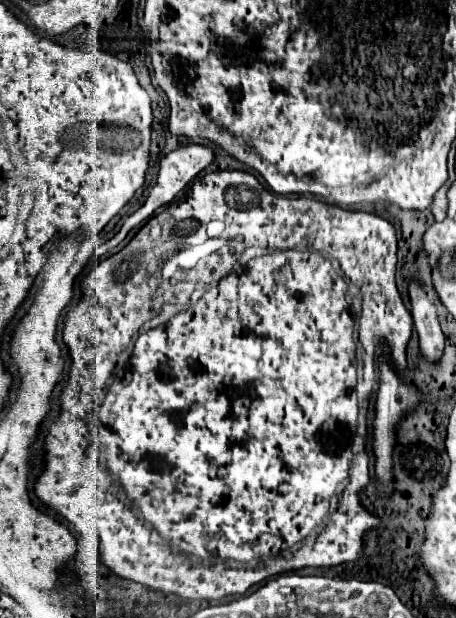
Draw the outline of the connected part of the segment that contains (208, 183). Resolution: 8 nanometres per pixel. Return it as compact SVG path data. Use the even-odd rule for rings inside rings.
M214 171L214 173L206 173L206 175L202 175L202 177L198 177L198 179L196 179L196 181L192 181L192 183L190 183L190 185L188 185L188 187L186 187L186 189L184 189L184 197L180 197L180 201L174 201L174 203L172 203L172 205L168 205L168 207L166 207L166 209L164 209L164 211L162 211L162 213L160 213L160 215L156 215L156 217L152 217L152 219L150 219L150 221L148 221L148 223L146 223L146 225L144 225L144 227L142 227L142 229L140 229L140 231L138 231L138 233L136 233L136 235L134 235L134 239L132 239L132 241L130 241L130 243L128 243L128 245L126 245L126 247L124 247L124 249L122 249L122 251L118 251L118 253L114 253L114 255L110 255L110 257L108 257L108 259L104 259L104 261L102 261L102 263L100 263L100 265L98 265L98 267L96 267L96 269L94 269L94 271L92 271L92 273L90 273L90 275L88 275L88 277L86 277L86 279L84 279L84 283L82 283L82 289L84 289L84 297L82 297L82 301L80 301L80 303L78 303L78 305L76 305L76 307L74 307L74 309L72 309L72 311L70 311L70 313L68 313L68 317L66 317L66 325L64 325L64 341L66 341L66 345L68 345L68 349L70 349L70 357L72 357L72 365L70 365L70 381L68 381L68 387L66 387L66 389L64 389L64 393L62 393L62 395L60 395L60 403L62 403L62 405L60 405L60 407L62 407L62 409L60 409L60 415L58 415L58 419L56 419L56 421L54 421L54 423L52 423L52 425L50 425L50 429L48 429L48 435L46 435L46 467L44 467L44 471L42 471L42 475L40 475L40 477L38 477L38 479L44 479L44 475L48 475L48 483L46 483L46 479L44 479L44 481L36 481L36 495L38 495L38 497L40 497L40 499L42 499L42 501L46 501L46 503L48 503L48 505L50 505L50 507L52 507L52 509L54 509L54 511L56 511L56 513L60 513L60 515L62 515L62 517L64 517L64 519L66 519L66 521L70 521L70 523L72 523L72 521L78 521L78 519L82 519L82 515L78 515L78 513L84 513L84 517L90 517L90 519L92 519L92 521L94 521L94 523L96 523L96 527L98 527L98 533L100 533L100 541L102 541L102 543L100 543L100 547L102 547L102 561L104 561L104 565L106 565L106 567L108 567L108 569L112 569L112 571L114 571L114 573L116 573L116 575L120 575L120 577L124 577L124 579L130 579L130 581L138 581L138 583L142 583L142 585L146 585L146 587L150 587L150 589L156 589L156 591L162 591L162 593L174 593L174 595L180 595L180 597L184 597L184 599L206 599L206 601L212 601L212 599L222 599L222 597L226 597L226 595L242 595L242 593L246 593L246 591L248 591L248 589L250 589L250 587L252 587L252 585L256 585L256 583L260 583L260 581L264 581L264 580L266 580L266 579L269 579L269 578L271 578L271 577L274 577L274 576L275 576L275 575L280 575L280 574L283 574L283 573L285 573L285 572L288 572L288 571L290 571L290 569L293 569L293 570L299 570L299 569L300 569L300 567L308 567L308 565L312 565L312 567L332 567L332 565L340 565L340 563L346 563L346 561L356 561L356 559L358 559L358 557L360 557L360 551L362 551L362 537L364 537L364 533L366 533L366 531L370 531L370 529L372 529L372 527L378 527L378 523L380 523L380 521L378 521L378 519L376 519L376 517L374 517L374 515L370 515L370 513L368 513L368 511L366 511L366 509L364 509L364 507L362 507L362 505L360 505L360 500L359 500L359 492L360 492L360 491L361 491L361 490L362 490L362 489L363 489L363 488L364 488L364 487L365 487L365 486L366 486L366 483L369 483L369 482L370 482L370 481L371 481L371 476L370 476L370 472L369 472L369 457L368 457L368 454L367 454L367 452L366 452L366 451L364 451L364 439L366 439L366 437L364 437L364 435L367 435L367 434L366 434L366 433L367 433L367 430L368 430L368 426L367 426L367 422L366 422L366 416L367 416L367 412L368 412L368 405L369 405L369 399L370 399L370 398L371 398L371 396L372 396L372 393L373 393L373 394L375 394L375 392L376 392L376 390L377 390L377 388L378 388L378 381L377 381L377 380L376 380L376 379L374 379L374 378L377 378L377 373L376 373L376 371L377 371L377 369L376 369L376 368L377 368L377 366L374 366L374 355L376 355L376 353L380 353L380 351L386 351L386 353L390 353L390 359L392 359L392 361L394 361L394 365L396 365L396 369L400 369L400 371L402 371L402 369L406 369L406 355L404 355L404 351L406 351L406 343L408 343L408 339L410 339L410 335L412 335L412 315L410 315L410 313L408 313L408 309L406 309L406 307L404 307L404 303L402 303L402 297L400 297L400 293L398 293L398 288L397 288L397 286L396 286L396 281L394 281L394 273L396 273L396 229L394 229L394 227L392 227L392 225L390 225L390 223L388 223L388 221L386 221L386 219L382 219L382 217L378 217L378 215L374 215L374 213L364 213L364 211L346 211L346 210L348 210L348 209L342 209L342 207L348 207L348 206L351 206L351 205L353 205L353 204L355 204L355 203L356 203L356 201L354 201L354 199L352 199L352 195L350 195L350 193L352 193L352 191L348 191L348 189L332 189L332 193L328 193L328 191L326 191L326 187L324 187L324 185L320 185L320 183L314 183L314 189L312 189L312 191L306 191L306 193L302 193L302 191L300 191L300 193L292 193L292 191L290 191L290 193L278 193L278 194L280 194L280 195L276 195L276 193L274 193L274 195L272 195L272 193L270 193L270 191L268 191L268 189L266 189L266 187L264 187L264 185L262 185L262 183L260 183L260 181L258 181L258 179L256 179L256 177L254 177L254 175L252 175L252 173L246 173L246 171ZM282 195L301 195L301 196L315 196L315 197L318 197L318 198L321 198L321 199L323 199L323 200L325 200L325 201L318 201L318 199L314 199L314 197L282 197ZM252 246L256 246L256 247L261 247L261 248L262 248L262 249L266 249L266 255L262 255L262 257L254 257L254 259L250 259L250 261L248 261L248 263L246 263L246 265L244 265L244 267L242 267L242 269L238 269L238 271L236 271L236 273L231 273L231 272L232 272L232 268L233 268L233 266L234 266L234 264L235 264L235 263L236 263L236 261L230 261L230 257L232 257L232 258L233 258L233 259L235 259L235 257L236 257L236 253L238 253L238 254L239 254L239 253L241 253L241 251L242 251L242 250L244 250L244 249L245 249L245 248L246 248L246 247L252 247ZM320 251L328 251L328 255L332 255L332 259L336 259L336 261L338 261L338 263L339 263L339 265L340 265L340 269L341 269L341 271L342 271L342 273L343 273L343 275L344 275L344 277L345 277L345 279L344 279L344 277L342 277L342 275L338 275L338 273L336 273L336 271L334 271L334 267L332 267L332 261L330 261L330 259L328 259L328 257L326 257L326 253L320 253ZM213 281L217 281L217 282L218 282L218 281L220 281L220 283L218 283L218 285L216 285L216 287L212 287L212 289L210 289L210 291L206 291L206 293L204 293L204 295L202 295L202 299L200 299L200 301L198 301L198 303L196 303L196 305L192 305L192 307L190 307L190 309L188 309L188 311L185 311L185 310L186 310L186 309L187 309L187 306L185 306L185 304L186 304L186 303L187 303L187 301L188 301L188 300L189 300L189 298L190 298L190 296L191 296L191 294L192 294L192 293L193 293L193 292L194 292L194 290L195 290L195 289L196 289L196 288L197 288L197 285L199 285L199 286L203 286L203 285L206 285L206 284L209 284L209 283L211 283L211 282L213 282ZM355 309L356 309L356 311L357 311L357 312L356 312L356 313L357 313L357 315L359 315L359 318L358 318L358 319L357 319L357 322L358 322L358 325L359 325L359 329L358 329L358 344L357 344L357 348L356 348L356 343L354 343L354 339L352 339L352 333L354 333L354 321L352 321L352 311L355 311ZM147 331L148 331L148 349L136 349L136 347L134 347L134 349L132 349L132 353L131 353L131 352L126 352L126 351L128 351L128 350L130 350L130 349L129 349L129 348L131 348L131 347L132 347L132 346L133 346L133 341L134 341L134 340L135 340L135 339L136 339L136 337L137 337L137 336L138 336L138 335L139 335L139 334L140 334L140 333L142 333L142 332L144 332L144 333L145 333L145 332L147 332ZM110 379L114 379L114 383L112 383L112 385L110 385L110 389L108 389L108 393L106 393L106 397L104 397L104 401L102 401L102 397L100 397L100 395L102 395L102 391L100 391L100 389L98 389L98 391L96 391L96 387L94 387L94 386L97 386L97 385L99 385L99 384L108 384L108 382L109 382L109 381L110 381ZM94 413L96 413L96 415L98 415L98 413L100 413L100 421L102 421L102 425L100 425L100 427L96 427L96 425L94 425L94 423L92 423L92 421L90 421L90 417L94 417ZM104 463L106 463L106 475L102 475L102 477L100 477L100 475L98 475L98 473L94 473L94 467L104 467ZM88 473L94 473L94 479L90 479L90 483L86 483L86 485L84 485L84 481L86 481L86 477L88 477ZM50 479L58 479L58 481L60 481L60 483L58 483L58 485L56 485L56 483L54 483L54 481L50 481ZM120 487L122 487L122 489L124 489L124 493L126 493L126 497L128 497L128 499L120 499ZM334 493L336 493L336 497L337 497L337 498L338 498L338 504L337 504L337 508L336 508L336 511L334 511L334 513L332 513L332 515L328 515L328 509L330 509L330 497L332 497L332 495L334 495Z

